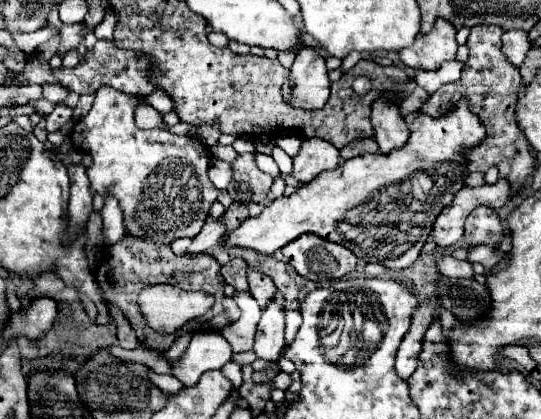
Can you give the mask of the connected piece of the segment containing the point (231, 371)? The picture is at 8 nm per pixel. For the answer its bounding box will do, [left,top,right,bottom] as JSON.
[222,361,242,392]

